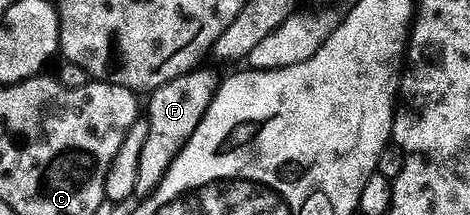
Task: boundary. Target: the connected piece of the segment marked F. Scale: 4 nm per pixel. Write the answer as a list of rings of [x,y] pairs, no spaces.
[[[195,68],[185,74],[168,80],[163,86],[154,87],[150,98],[150,111],[144,114],[148,124],[148,140],[144,140],[144,148],[140,148],[140,164],[136,164],[135,195],[146,199],[158,187],[162,177],[172,164],[172,160],[184,148],[188,136],[200,124],[208,104],[214,99],[216,77],[210,70]]]

